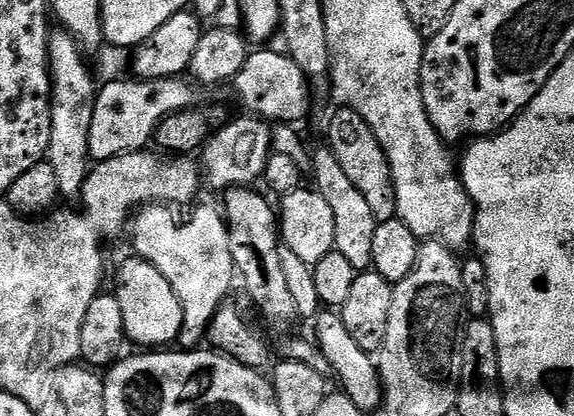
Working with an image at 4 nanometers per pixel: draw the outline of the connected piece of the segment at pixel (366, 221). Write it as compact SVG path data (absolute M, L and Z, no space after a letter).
M322 148L311 154L311 174L315 183L314 189L329 204L333 212L333 228L335 229L335 249L337 253L349 260L356 272L367 272L371 270L371 256L373 246L373 232L377 225L373 212L369 212L369 204L365 204L365 196L353 188L349 176L341 172L341 164L337 164L337 156L333 156L330 148Z

